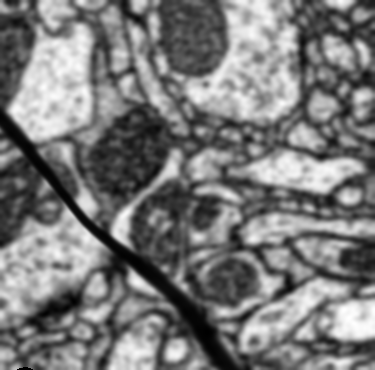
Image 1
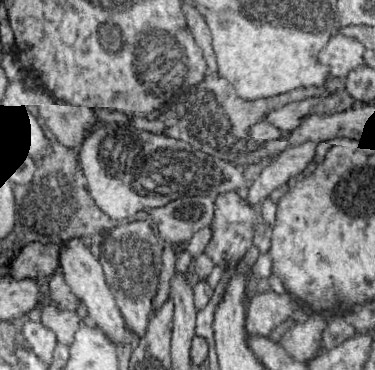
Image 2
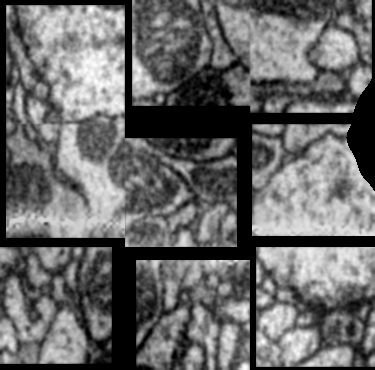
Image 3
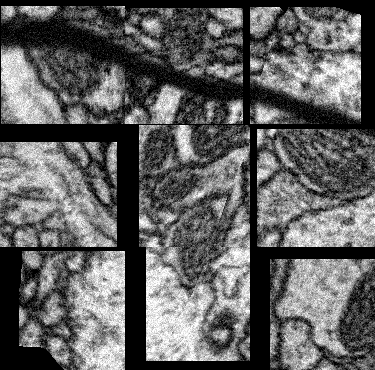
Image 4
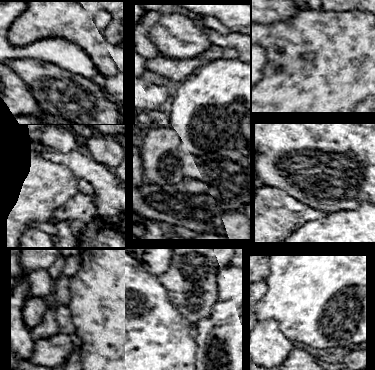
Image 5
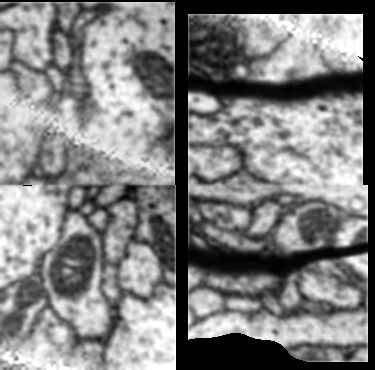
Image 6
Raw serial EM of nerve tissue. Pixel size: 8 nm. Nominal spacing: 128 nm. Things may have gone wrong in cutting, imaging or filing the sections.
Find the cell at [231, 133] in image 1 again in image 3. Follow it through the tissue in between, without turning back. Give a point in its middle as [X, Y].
[230, 227]

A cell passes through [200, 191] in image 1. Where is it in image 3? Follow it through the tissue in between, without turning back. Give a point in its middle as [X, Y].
[193, 275]

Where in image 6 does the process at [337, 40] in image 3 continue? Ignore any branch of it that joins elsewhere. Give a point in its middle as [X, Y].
[140, 267]

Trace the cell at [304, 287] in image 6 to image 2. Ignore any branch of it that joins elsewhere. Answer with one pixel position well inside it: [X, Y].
[83, 272]

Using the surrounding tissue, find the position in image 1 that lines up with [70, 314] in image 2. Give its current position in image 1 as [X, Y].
[290, 349]

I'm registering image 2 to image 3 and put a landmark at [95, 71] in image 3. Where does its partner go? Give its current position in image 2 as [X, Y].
[80, 65]

